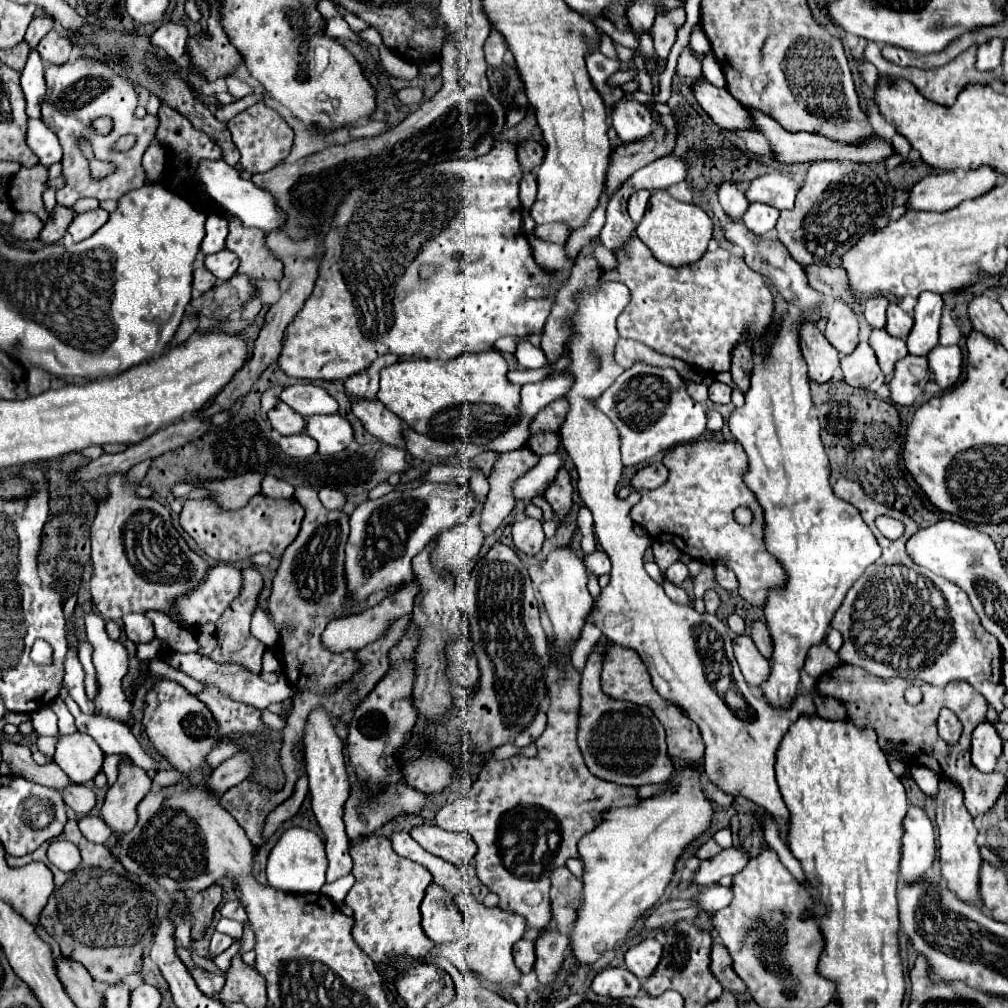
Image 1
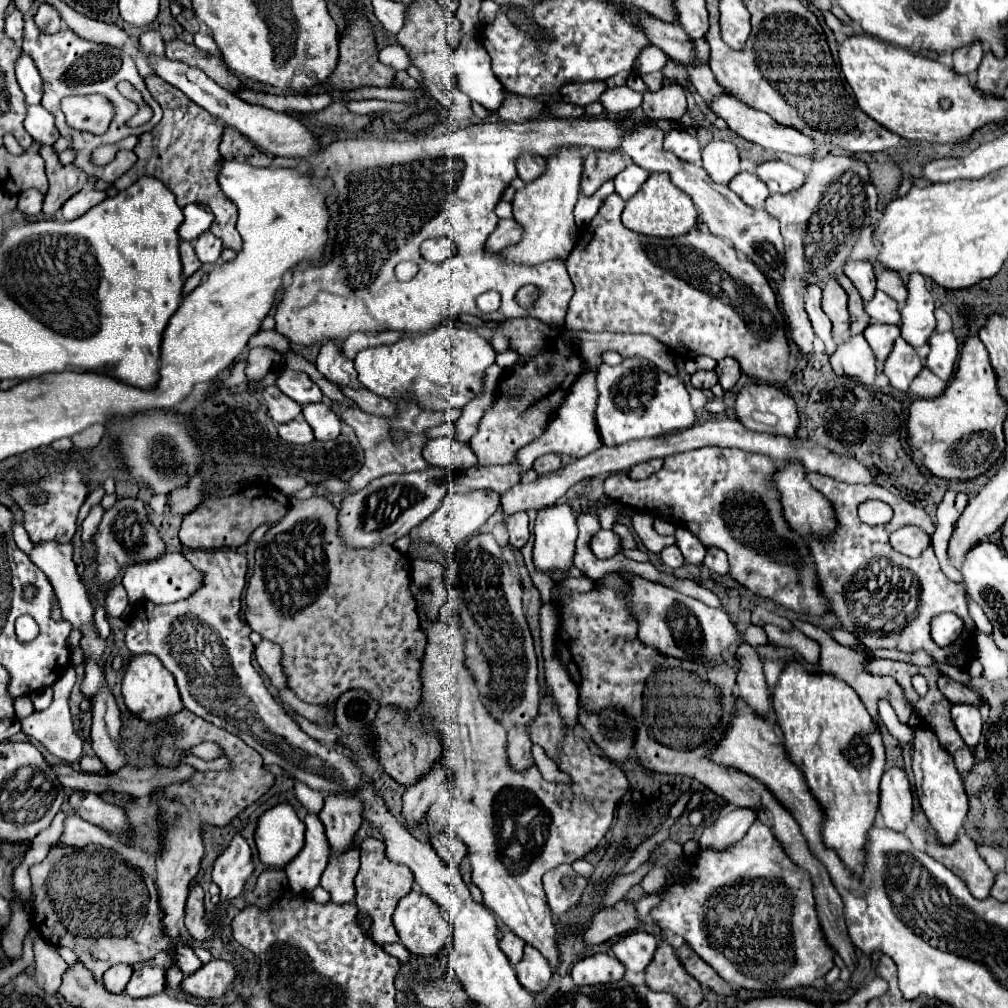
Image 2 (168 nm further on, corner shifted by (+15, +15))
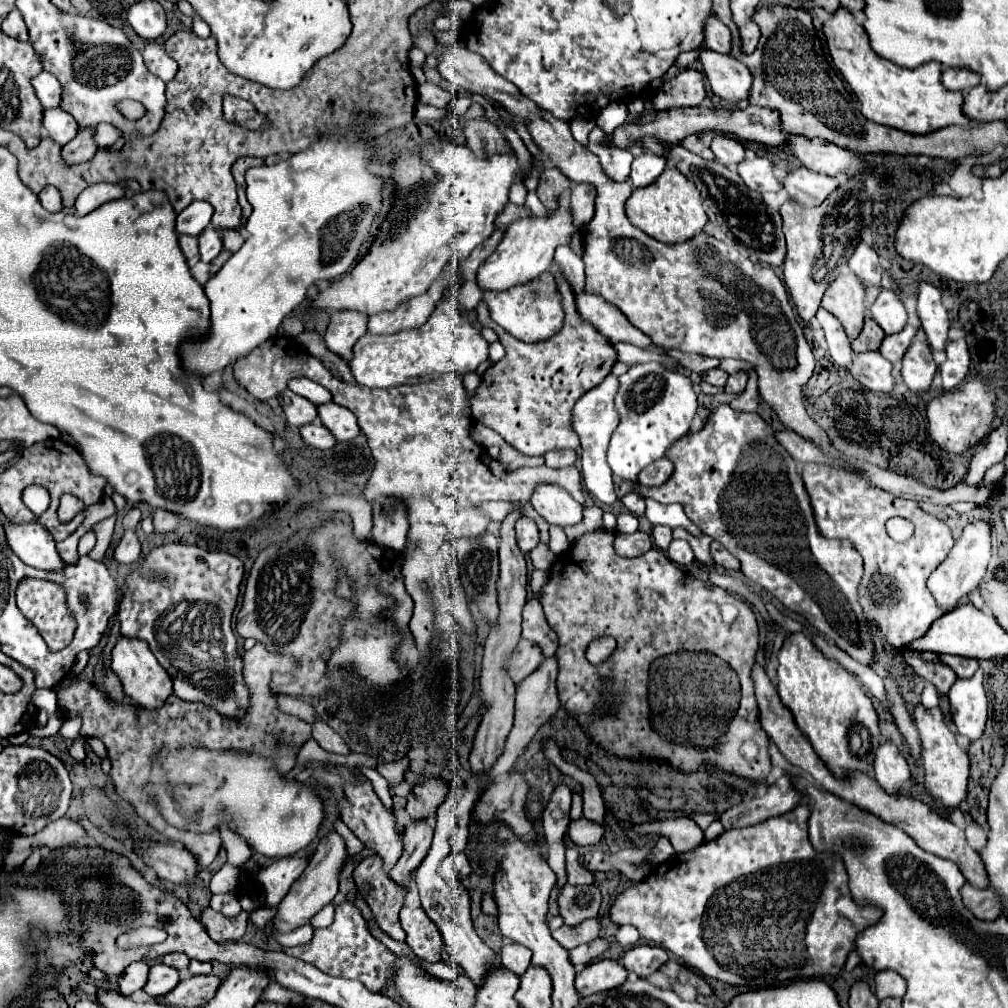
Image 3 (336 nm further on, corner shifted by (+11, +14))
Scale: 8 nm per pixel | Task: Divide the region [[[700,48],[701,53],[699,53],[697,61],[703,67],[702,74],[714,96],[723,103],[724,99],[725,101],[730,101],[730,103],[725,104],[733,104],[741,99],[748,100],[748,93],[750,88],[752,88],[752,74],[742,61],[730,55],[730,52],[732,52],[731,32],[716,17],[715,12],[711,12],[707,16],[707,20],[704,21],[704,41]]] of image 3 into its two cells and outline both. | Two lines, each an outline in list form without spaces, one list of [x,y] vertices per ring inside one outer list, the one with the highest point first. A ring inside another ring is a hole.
[[[711,12],[704,21],[704,41],[702,46],[728,56],[732,52],[732,37],[729,28]]]
[[[701,46],[700,48],[701,53],[699,53],[699,58],[697,59],[697,61],[699,61],[701,67],[703,67],[702,74],[704,75],[707,86],[710,90],[712,90],[714,96],[719,98],[723,103],[724,99],[725,101],[730,101],[730,103],[725,104],[733,104],[734,102],[737,102],[737,100],[741,99],[748,100],[748,93],[750,88],[752,88],[752,74],[749,71],[748,67],[746,67],[742,61],[739,61],[737,58],[733,58],[733,56],[731,56],[730,54],[728,54],[728,56],[725,56],[724,54],[712,51],[705,46]]]

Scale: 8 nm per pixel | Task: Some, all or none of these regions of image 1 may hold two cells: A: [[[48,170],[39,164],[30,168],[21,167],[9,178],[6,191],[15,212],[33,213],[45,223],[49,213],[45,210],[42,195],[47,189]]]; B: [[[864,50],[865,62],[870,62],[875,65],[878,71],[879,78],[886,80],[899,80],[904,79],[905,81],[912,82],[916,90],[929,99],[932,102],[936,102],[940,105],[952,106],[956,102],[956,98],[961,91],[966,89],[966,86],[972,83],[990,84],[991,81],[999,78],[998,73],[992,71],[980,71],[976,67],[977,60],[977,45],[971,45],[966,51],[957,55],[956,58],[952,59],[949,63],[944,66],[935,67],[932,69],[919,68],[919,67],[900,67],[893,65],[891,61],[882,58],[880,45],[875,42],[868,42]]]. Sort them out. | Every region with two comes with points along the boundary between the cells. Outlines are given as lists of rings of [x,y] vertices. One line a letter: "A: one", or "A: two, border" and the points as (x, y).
A: one
B: one

